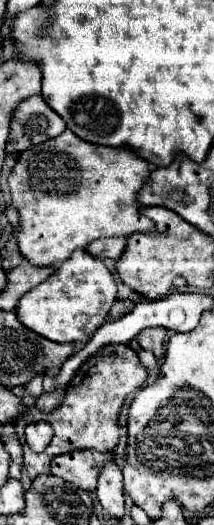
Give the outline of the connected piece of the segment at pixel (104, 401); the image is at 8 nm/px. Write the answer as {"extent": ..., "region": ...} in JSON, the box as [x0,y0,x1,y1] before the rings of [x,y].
{"extent":[16,344,148,480],"region":[[[108,344],[102,350],[98,350],[92,358],[88,358],[70,380],[64,402],[54,412],[46,414],[38,410],[28,410],[16,420],[18,428],[22,428],[22,424],[28,424],[30,420],[44,420],[44,422],[50,422],[54,428],[54,440],[40,454],[28,450],[26,440],[22,438],[24,434],[18,434],[24,448],[24,466],[28,470],[28,476],[34,480],[38,474],[48,474],[50,460],[56,454],[72,452],[76,448],[90,448],[98,452],[108,452],[116,448],[118,436],[120,436],[120,422],[118,422],[120,410],[128,396],[144,388],[146,378],[148,378],[148,372],[140,364],[138,354],[126,344]]]}

